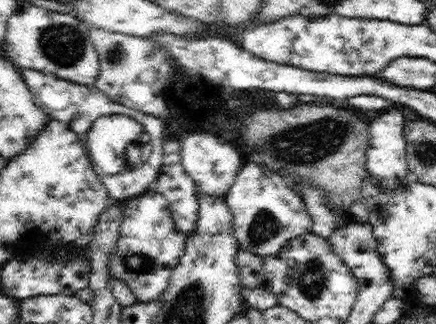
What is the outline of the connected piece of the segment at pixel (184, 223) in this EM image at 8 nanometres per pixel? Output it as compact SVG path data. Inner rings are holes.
M180 138L164 140L162 156L165 176L158 178L151 190L165 196L170 204L175 227L179 232L189 234L195 228L198 217L197 188L182 165L180 141Z

